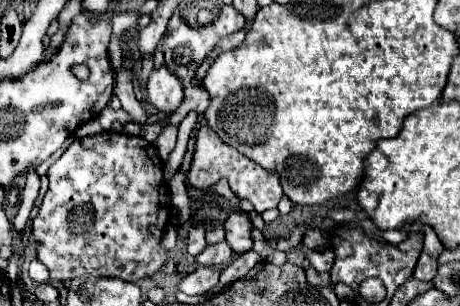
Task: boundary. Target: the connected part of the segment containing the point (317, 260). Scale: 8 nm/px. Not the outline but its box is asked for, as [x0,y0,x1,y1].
[301,246,335,272]

